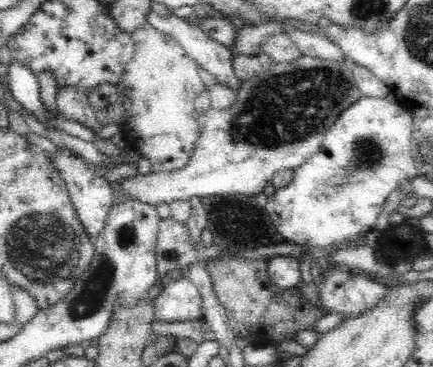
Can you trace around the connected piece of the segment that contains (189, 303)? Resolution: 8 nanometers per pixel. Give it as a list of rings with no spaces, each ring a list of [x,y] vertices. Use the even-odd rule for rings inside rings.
[[[183,275],[169,281],[153,304],[155,320],[166,323],[200,320],[202,317],[200,291]]]

